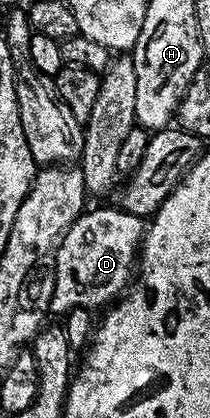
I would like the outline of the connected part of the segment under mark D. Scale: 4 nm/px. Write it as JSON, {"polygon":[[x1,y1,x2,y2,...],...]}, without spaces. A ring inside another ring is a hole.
{"polygon":[[119,207,112,208,86,208,69,224,69,230,55,250,57,286,53,289,53,297,59,304,65,305,66,310,78,307,104,310,110,303,116,302,134,280,147,225,140,217]]}

